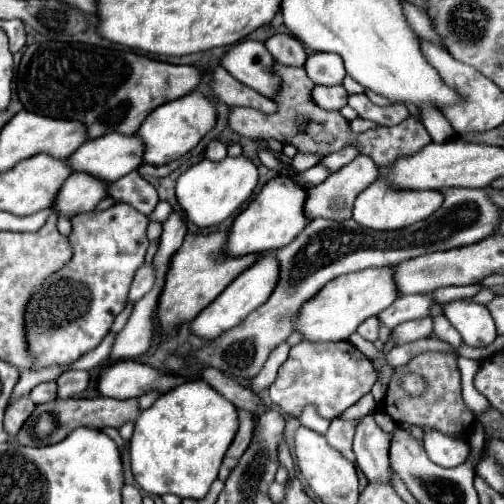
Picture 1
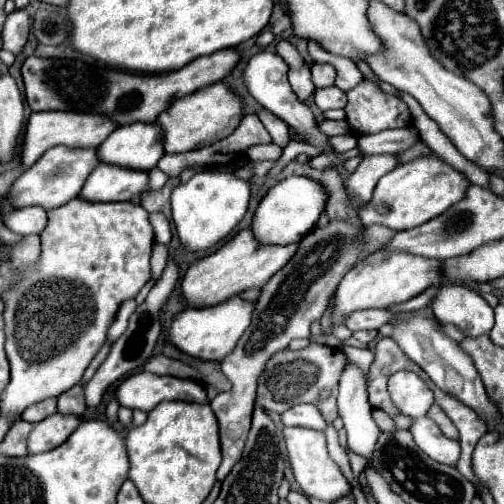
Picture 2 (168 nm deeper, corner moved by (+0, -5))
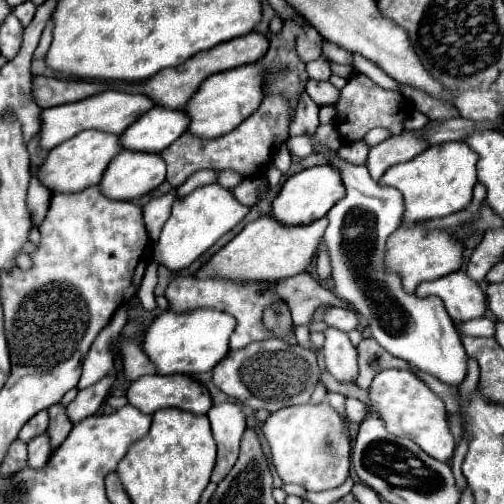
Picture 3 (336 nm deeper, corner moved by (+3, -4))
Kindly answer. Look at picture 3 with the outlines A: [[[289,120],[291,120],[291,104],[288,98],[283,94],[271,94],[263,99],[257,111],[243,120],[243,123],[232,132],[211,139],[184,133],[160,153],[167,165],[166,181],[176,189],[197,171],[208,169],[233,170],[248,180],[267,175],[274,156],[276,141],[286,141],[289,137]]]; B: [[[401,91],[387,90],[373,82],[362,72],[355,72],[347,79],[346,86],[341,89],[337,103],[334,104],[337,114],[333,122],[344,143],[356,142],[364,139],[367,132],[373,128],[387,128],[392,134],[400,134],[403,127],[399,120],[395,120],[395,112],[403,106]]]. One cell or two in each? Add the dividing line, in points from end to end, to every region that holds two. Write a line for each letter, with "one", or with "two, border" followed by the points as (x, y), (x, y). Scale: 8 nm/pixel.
A: one
B: one

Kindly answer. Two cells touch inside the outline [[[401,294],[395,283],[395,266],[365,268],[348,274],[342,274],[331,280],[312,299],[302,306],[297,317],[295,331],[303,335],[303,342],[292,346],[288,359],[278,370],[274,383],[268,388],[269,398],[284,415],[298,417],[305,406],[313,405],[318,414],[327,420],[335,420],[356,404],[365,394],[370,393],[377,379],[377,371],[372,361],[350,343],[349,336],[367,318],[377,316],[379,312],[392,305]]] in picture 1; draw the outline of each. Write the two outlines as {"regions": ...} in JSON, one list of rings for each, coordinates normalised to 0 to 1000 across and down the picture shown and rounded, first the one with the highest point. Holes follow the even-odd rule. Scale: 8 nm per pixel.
{"regions":[[[[784,528],[724,532],[679,544],[657,556],[619,593],[599,607],[589,629],[585,657],[615,679],[690,677],[692,667],[728,631],[778,605],[796,583],[784,562]]],[[[605,673],[573,694],[571,712],[532,770],[534,790],[563,823],[591,827],[605,806],[621,804],[639,829],[659,835],[734,780],[746,738],[738,716],[694,677],[625,681]]]]}

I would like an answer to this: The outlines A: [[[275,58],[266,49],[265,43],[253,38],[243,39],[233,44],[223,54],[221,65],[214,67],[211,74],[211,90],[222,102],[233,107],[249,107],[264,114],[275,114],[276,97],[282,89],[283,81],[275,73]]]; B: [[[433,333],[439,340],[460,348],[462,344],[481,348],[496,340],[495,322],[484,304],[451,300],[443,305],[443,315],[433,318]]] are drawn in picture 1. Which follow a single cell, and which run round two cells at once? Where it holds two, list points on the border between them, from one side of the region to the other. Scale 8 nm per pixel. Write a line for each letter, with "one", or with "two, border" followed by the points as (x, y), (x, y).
A: two, border (221, 65), (238, 80), (261, 95), (275, 101)
B: two, border (443, 314), (454, 329), (465, 343)

